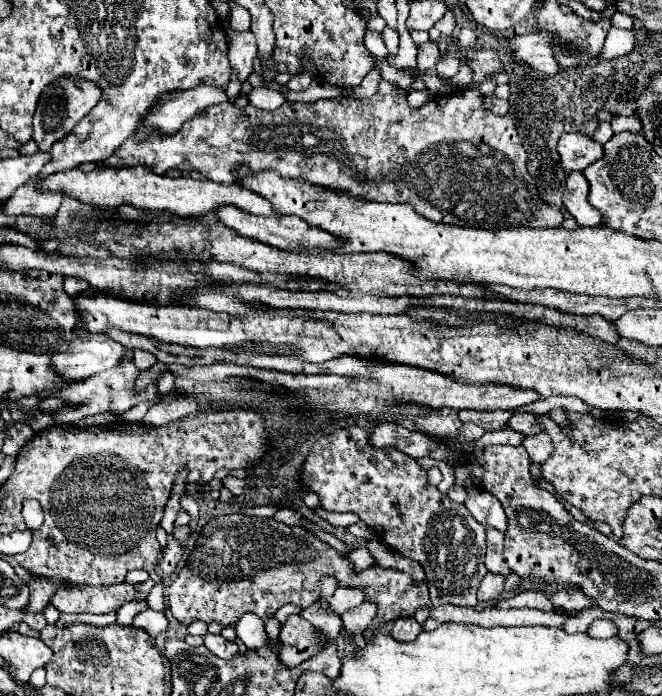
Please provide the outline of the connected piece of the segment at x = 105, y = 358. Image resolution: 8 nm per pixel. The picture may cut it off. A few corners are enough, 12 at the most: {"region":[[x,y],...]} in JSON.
{"region":[[105,334],[75,338],[53,366],[65,380],[113,368],[129,348]]}

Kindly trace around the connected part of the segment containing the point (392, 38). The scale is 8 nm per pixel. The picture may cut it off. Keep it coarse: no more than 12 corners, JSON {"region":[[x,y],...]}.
{"region":[[385,26],[381,32],[389,54],[395,54],[399,32]]}

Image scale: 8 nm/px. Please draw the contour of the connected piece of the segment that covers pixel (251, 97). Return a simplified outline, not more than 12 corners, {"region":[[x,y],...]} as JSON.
{"region":[[251,88],[249,104],[275,110],[285,102],[273,88]]}

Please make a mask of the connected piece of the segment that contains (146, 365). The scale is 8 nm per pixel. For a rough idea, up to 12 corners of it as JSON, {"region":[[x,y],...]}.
{"region":[[133,348],[135,364],[143,370],[157,362],[151,352]]}

